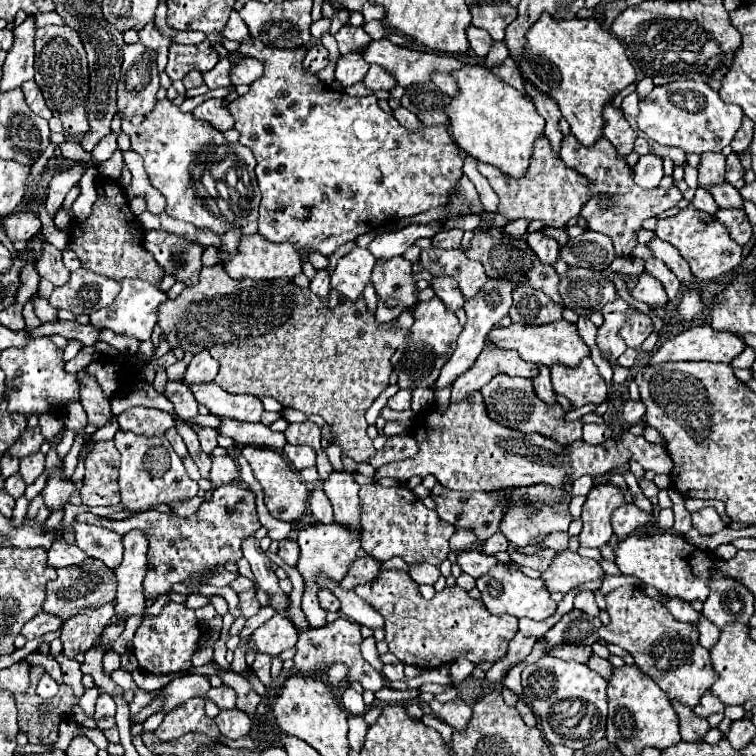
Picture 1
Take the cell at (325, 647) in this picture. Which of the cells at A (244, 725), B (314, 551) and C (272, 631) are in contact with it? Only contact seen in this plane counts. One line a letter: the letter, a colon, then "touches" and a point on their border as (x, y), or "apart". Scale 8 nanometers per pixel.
A: apart
B: touches (317, 626)
C: touches (297, 638)

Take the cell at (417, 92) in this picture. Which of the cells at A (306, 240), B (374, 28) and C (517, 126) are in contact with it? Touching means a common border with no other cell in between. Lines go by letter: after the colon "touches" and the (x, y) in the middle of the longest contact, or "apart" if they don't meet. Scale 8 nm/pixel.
A: touches (437, 125)
B: apart
C: touches (446, 114)

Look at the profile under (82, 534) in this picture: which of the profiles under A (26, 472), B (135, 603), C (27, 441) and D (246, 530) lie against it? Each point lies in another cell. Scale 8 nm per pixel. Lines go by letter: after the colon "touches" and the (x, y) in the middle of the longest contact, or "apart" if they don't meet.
A: apart
B: touches (122, 554)
C: apart
D: touches (106, 527)

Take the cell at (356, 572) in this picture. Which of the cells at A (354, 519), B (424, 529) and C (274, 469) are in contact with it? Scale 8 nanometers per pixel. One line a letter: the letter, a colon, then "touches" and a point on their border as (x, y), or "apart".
A: apart
B: touches (372, 557)
C: apart

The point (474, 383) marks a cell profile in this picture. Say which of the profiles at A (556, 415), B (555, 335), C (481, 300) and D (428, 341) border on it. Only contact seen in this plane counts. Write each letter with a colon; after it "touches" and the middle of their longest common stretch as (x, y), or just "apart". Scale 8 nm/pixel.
A: touches (505, 374)
B: touches (518, 355)
C: touches (469, 367)
D: apart

